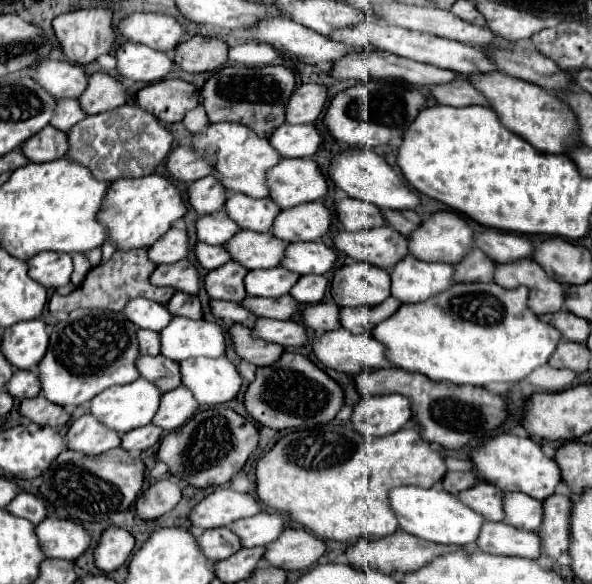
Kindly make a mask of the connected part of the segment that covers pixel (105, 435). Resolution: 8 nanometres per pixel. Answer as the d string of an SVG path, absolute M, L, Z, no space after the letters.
M84 415L72 423L66 433L68 447L82 451L86 455L102 455L120 445L120 435L112 429L106 429L94 415Z

